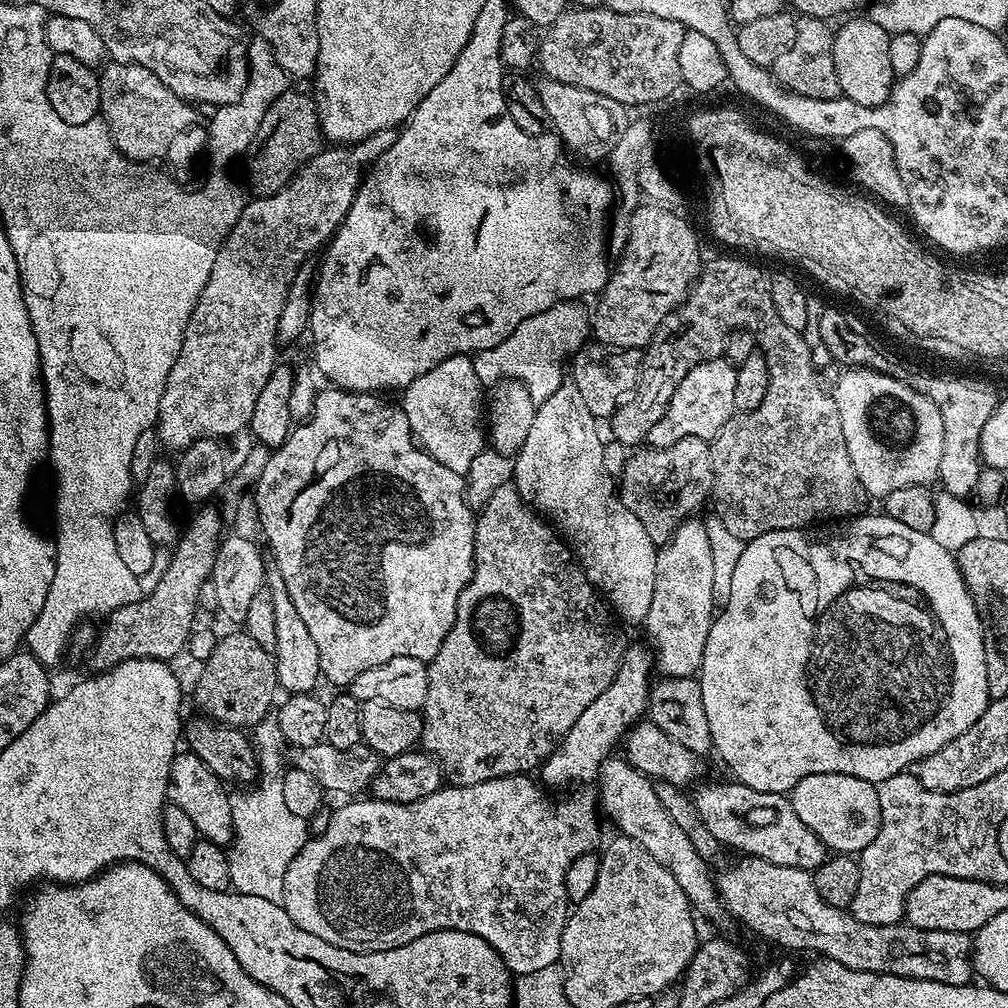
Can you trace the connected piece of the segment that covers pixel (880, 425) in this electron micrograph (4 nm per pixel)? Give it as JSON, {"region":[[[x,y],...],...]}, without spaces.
{"region":[[[845,367],[840,373],[834,395],[842,422],[842,438],[846,438],[854,474],[865,493],[883,498],[890,490],[902,490],[902,486],[931,485],[940,474],[938,462],[942,462],[944,441],[938,406],[908,383],[872,368]]]}

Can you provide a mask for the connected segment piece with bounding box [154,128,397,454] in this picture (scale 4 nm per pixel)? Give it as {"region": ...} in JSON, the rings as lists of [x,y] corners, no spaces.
{"region":[[[387,128],[386,130],[378,130],[378,134],[370,134],[370,138],[362,138],[356,144],[325,147],[313,160],[304,163],[300,167],[300,171],[296,173],[295,178],[282,190],[269,196],[256,196],[245,203],[238,222],[234,222],[230,234],[224,239],[218,250],[218,258],[214,258],[214,270],[210,270],[210,278],[206,278],[206,286],[190,314],[190,322],[186,326],[186,334],[182,338],[182,350],[178,350],[178,358],[174,362],[174,366],[170,366],[170,378],[166,378],[166,386],[162,390],[162,402],[158,406],[154,425],[154,433],[156,432],[162,447],[169,448],[173,454],[179,454],[184,451],[184,448],[198,442],[199,439],[215,440],[223,438],[222,436],[236,436],[240,431],[245,431],[248,428],[250,414],[254,414],[254,405],[258,403],[258,393],[262,391],[262,386],[266,386],[266,378],[270,378],[272,369],[278,363],[278,357],[276,357],[278,318],[282,315],[282,306],[286,306],[286,294],[290,290],[298,270],[304,264],[309,263],[310,257],[308,255],[311,252],[317,251],[316,253],[319,253],[325,247],[326,242],[332,239],[354,202],[356,190],[359,188],[361,180],[364,179],[366,170],[371,168],[377,158],[386,154],[386,150],[390,150],[390,146],[396,141],[396,133],[396,128]]]}

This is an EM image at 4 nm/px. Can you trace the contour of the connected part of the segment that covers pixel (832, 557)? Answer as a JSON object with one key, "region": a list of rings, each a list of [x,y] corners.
{"region":[[[883,514],[868,515],[849,519],[843,525],[844,536],[840,532],[812,532],[816,530],[803,528],[762,534],[745,543],[742,558],[738,558],[738,566],[734,566],[730,594],[722,604],[724,613],[713,619],[706,638],[698,681],[715,754],[728,763],[739,783],[754,790],[788,794],[810,774],[853,775],[878,786],[886,778],[911,769],[925,756],[934,754],[934,750],[946,746],[946,742],[958,738],[958,734],[970,730],[988,709],[984,627],[980,625],[980,611],[968,593],[955,555],[938,546],[929,533],[910,530],[910,526],[902,526],[902,522],[894,522],[894,518]]]}

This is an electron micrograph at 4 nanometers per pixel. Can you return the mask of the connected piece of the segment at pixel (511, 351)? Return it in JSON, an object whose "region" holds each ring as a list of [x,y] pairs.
{"region":[[[565,302],[550,310],[542,310],[542,314],[534,314],[522,321],[505,340],[498,342],[498,346],[475,353],[472,365],[481,385],[495,386],[503,380],[517,380],[533,400],[541,402],[549,398],[566,379],[566,358],[571,357],[589,335],[590,312],[582,305]]]}

